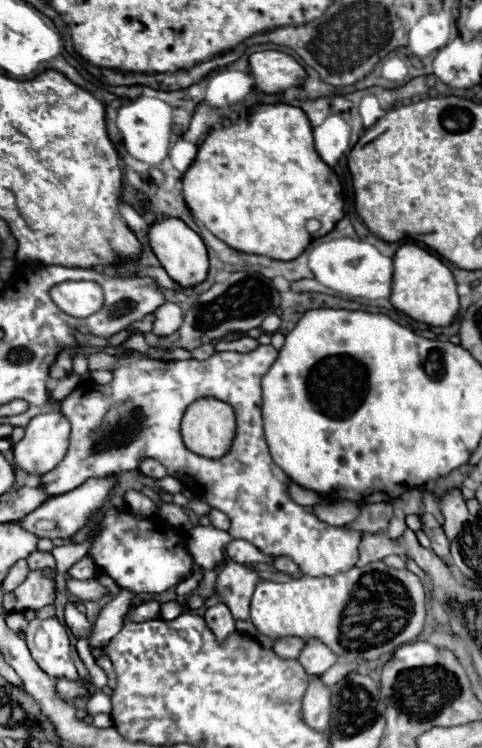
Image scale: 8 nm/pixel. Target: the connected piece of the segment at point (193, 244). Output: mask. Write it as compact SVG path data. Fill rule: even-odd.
M164 218L150 226L150 246L160 260L162 268L168 272L168 276L180 286L180 288L194 288L208 276L208 254L202 238L190 230L182 220L178 218Z

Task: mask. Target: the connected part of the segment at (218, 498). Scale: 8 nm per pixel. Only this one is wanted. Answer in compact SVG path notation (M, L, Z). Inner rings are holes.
M258 346L256 350L248 354L238 352L216 352L208 360L150 360L140 356L128 356L118 360L118 368L112 372L114 380L106 386L100 386L92 380L80 382L78 388L60 404L60 410L72 424L70 434L70 446L64 456L64 460L50 472L42 474L40 480L42 488L48 496L58 496L64 492L70 492L84 484L84 480L90 478L104 478L104 476L116 476L126 470L136 470L144 458L156 458L160 460L168 474L178 478L190 492L196 494L196 498L202 498L212 508L222 510L232 526L230 536L242 538L254 544L264 554L272 556L288 556L292 558L306 576L334 576L338 572L344 572L352 568L358 562L358 542L360 532L352 532L348 528L334 528L324 522L320 522L312 512L306 512L302 506L294 504L286 494L288 478L286 474L274 464L272 456L268 456L268 444L264 440L262 430L262 388L260 378L268 372L272 362L276 360L278 352L272 346ZM212 396L222 402L228 402L236 412L236 438L230 448L230 452L220 460L210 460L192 454L180 436L180 418L190 402Z

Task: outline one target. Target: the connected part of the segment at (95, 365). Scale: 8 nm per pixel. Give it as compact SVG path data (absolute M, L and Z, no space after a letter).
M94 352L88 356L88 366L90 370L114 370L116 368L116 356L106 354L106 352Z

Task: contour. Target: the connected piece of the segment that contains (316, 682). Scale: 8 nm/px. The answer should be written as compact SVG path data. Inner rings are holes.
M312 676L310 686L302 700L302 720L316 732L326 732L330 720L330 690L320 682L320 676Z

